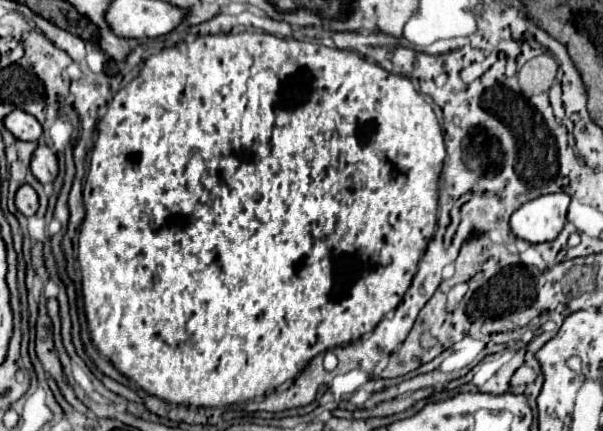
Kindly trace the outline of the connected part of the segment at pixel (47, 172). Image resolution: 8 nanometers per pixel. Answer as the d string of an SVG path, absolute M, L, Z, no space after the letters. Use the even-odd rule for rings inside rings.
M39 145L37 153L33 157L33 165L31 165L33 175L45 185L45 183L53 183L53 179L59 173L59 163L57 163L57 155L47 147L47 145Z

